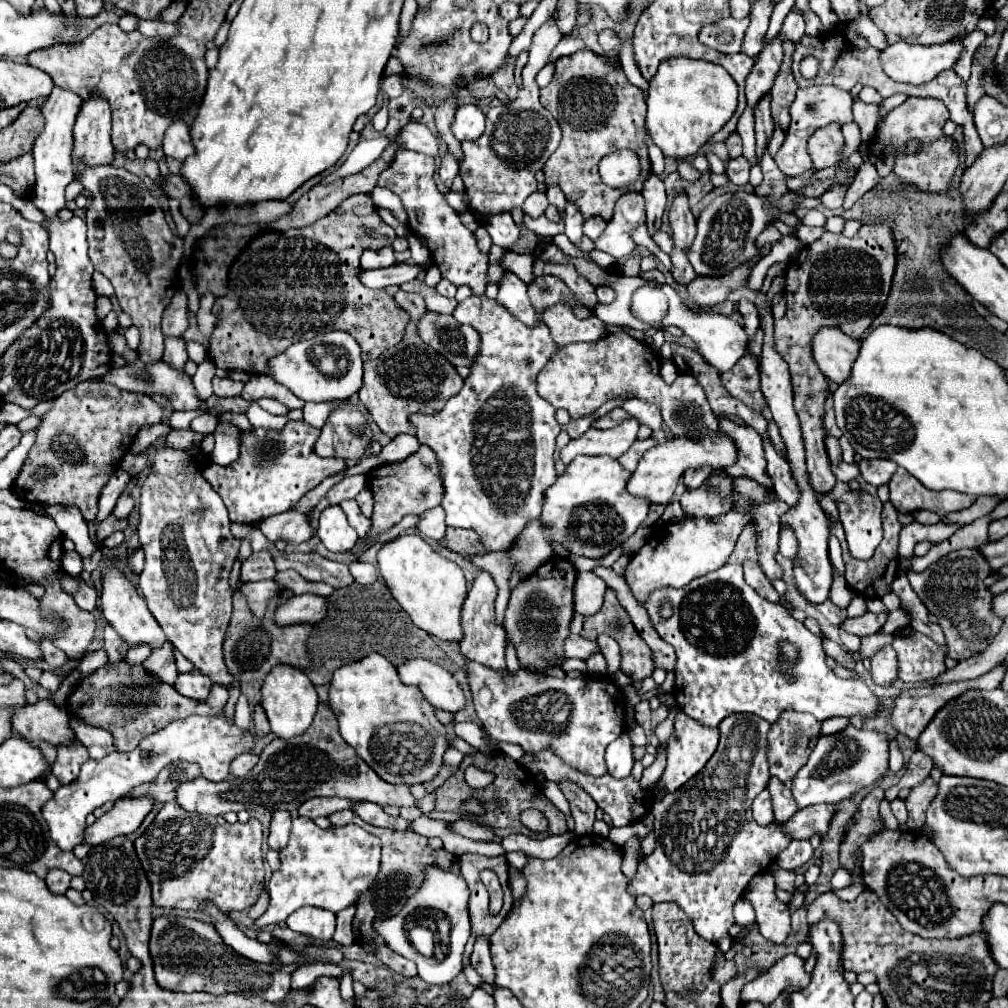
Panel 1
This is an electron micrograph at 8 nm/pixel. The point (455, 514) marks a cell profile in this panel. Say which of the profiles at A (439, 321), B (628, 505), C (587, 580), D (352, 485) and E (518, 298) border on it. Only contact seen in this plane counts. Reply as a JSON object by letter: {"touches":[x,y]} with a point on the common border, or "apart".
{"A":{"touches":[476,330]},"B":{"touches":[544,495]},"C":"apart","D":"apart","E":{"touches":[516,317]}}

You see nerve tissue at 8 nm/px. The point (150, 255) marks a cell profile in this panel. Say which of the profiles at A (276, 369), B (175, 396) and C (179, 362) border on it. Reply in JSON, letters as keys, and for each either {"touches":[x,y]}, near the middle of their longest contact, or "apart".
{"A":"apart","B":{"touches":[148,364]},"C":{"touches":[163,349]}}

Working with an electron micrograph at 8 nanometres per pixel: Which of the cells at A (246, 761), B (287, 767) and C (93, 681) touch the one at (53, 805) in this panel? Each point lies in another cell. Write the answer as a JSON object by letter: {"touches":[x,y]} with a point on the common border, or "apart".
{"A":{"touches":[233,760]},"B":{"touches":[216,781]},"C":{"touches":[165,728]}}

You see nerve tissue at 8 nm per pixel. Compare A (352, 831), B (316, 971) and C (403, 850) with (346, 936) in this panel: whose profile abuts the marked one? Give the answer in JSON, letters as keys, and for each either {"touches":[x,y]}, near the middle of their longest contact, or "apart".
{"A":{"touches":[345,907]},"B":"apart","C":{"touches":[352,921]}}

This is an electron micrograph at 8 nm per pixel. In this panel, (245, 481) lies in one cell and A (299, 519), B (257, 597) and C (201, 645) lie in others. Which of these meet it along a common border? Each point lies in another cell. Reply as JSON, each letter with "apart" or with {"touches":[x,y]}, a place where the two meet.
{"A":{"touches":[275,514]},"B":"apart","C":{"touches":[217,493]}}

